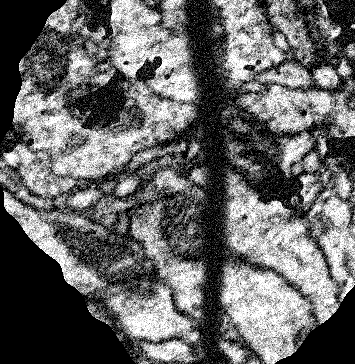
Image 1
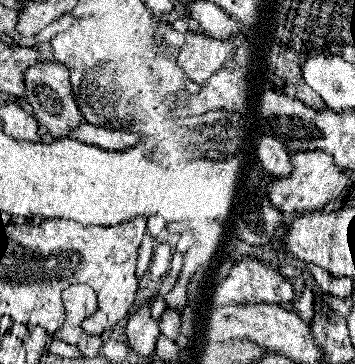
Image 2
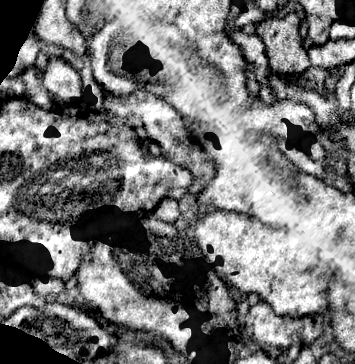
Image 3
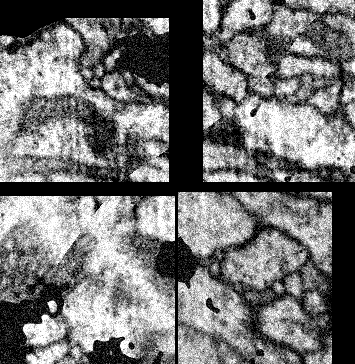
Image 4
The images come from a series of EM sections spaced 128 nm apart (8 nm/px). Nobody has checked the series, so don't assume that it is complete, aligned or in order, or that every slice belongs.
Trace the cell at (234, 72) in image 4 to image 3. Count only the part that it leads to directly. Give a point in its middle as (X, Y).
(287, 55)

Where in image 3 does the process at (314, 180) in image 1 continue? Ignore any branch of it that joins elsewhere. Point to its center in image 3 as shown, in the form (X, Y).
(164, 31)

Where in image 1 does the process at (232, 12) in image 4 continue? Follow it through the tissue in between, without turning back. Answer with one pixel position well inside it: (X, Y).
(325, 77)

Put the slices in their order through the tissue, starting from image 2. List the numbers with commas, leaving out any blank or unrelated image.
2, 1, 3, 4

